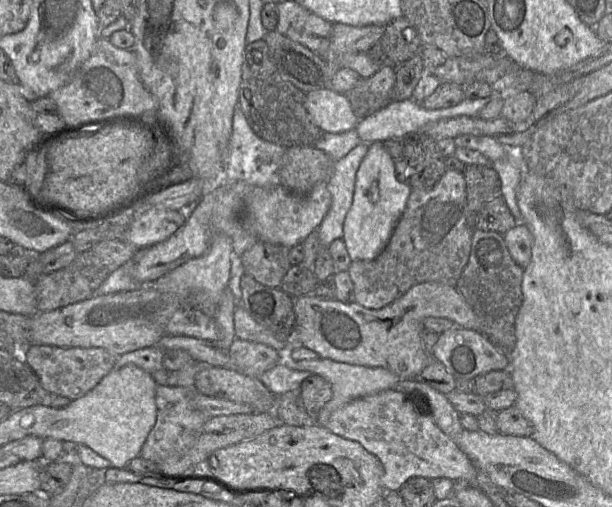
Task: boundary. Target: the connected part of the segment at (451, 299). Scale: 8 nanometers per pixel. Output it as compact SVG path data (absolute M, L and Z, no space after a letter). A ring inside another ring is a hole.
M423 282L410 288L404 295L381 309L368 309L357 303L343 303L337 299L324 299L315 295L294 299L294 339L320 358L353 365L381 367L396 374L400 380L415 378L429 363L431 356L424 349L421 333L426 318L445 318L456 326L478 330L479 320L456 287L439 282Z

